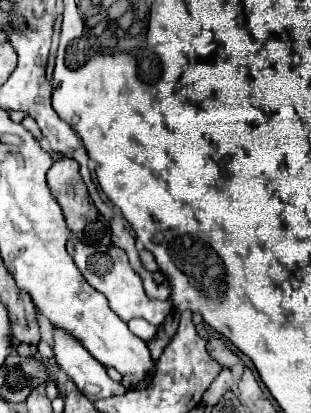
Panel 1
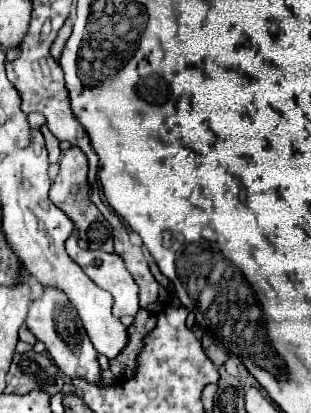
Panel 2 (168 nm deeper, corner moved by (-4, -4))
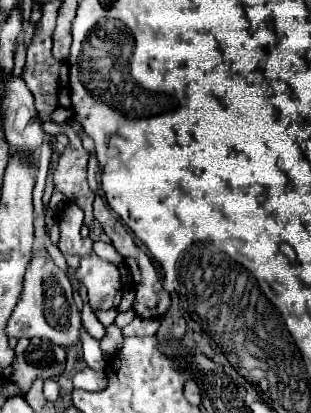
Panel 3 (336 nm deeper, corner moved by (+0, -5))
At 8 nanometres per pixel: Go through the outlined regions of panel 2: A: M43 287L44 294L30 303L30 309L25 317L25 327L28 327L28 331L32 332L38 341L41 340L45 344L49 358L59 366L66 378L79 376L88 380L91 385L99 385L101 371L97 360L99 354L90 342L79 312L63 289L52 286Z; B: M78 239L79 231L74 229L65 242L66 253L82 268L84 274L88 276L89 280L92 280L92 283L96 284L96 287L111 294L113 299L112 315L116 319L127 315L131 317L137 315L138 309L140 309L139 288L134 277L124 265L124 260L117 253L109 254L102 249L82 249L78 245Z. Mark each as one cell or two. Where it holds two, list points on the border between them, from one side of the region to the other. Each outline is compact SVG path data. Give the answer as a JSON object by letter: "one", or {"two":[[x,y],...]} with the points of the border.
{"A":"one","B":"one"}

